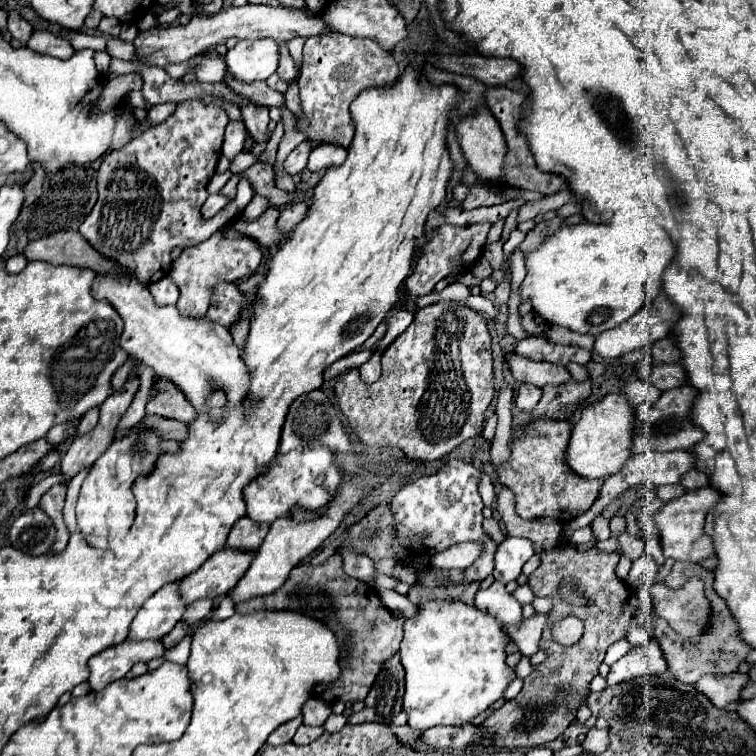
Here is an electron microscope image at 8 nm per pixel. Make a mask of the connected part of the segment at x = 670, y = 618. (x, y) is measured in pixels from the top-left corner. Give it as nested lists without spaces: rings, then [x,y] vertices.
[[[690,578],[680,590],[670,590],[664,584],[650,588],[652,606],[668,626],[682,636],[696,636],[708,626],[710,606],[704,596],[704,584],[700,578]]]

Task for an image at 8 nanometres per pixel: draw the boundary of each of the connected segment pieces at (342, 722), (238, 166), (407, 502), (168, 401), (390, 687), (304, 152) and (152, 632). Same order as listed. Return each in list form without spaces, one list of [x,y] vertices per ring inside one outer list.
[[[330,714],[328,720],[324,722],[324,730],[326,732],[336,732],[336,730],[340,730],[344,726],[346,726],[346,718],[344,716],[336,716],[336,714]]]
[[[242,152],[242,154],[238,154],[238,156],[230,162],[230,172],[232,172],[232,174],[244,172],[244,170],[250,168],[254,162],[256,162],[256,158],[250,156],[250,152]]]
[[[446,456],[444,464],[438,472],[434,472],[430,476],[420,476],[416,480],[410,480],[408,484],[404,484],[404,488],[390,502],[390,512],[394,516],[394,530],[400,538],[400,542],[406,548],[428,550],[428,554],[444,552],[446,548],[460,544],[460,542],[482,542],[488,534],[482,530],[484,504],[482,504],[482,498],[478,494],[478,478],[480,478],[478,468],[464,462],[462,458]]]
[[[156,378],[154,390],[156,390],[156,396],[148,400],[146,414],[158,414],[162,418],[172,418],[172,420],[180,420],[180,422],[194,420],[196,410],[186,400],[182,390],[178,390],[176,384],[172,384],[164,378]]]
[[[400,654],[390,656],[382,664],[382,670],[366,696],[364,710],[352,714],[348,724],[362,724],[362,722],[386,722],[390,724],[392,718],[402,710],[402,696],[404,696],[404,668],[400,664]]]
[[[302,142],[298,148],[294,148],[294,150],[288,154],[288,158],[286,158],[284,164],[282,164],[282,170],[284,170],[286,174],[290,174],[290,176],[300,174],[300,172],[306,168],[308,156],[310,156],[310,146],[308,146],[308,142]]]
[[[166,584],[144,602],[130,624],[130,640],[158,640],[166,636],[182,618],[186,606],[178,596],[178,584]]]

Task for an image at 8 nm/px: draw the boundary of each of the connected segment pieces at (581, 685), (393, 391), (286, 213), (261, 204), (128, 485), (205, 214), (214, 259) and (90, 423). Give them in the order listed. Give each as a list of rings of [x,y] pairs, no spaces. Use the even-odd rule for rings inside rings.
[[[502,488],[500,494],[496,496],[496,510],[506,526],[506,532],[508,536],[518,536],[518,538],[526,538],[526,540],[532,540],[534,546],[536,546],[536,554],[540,556],[540,566],[530,574],[530,588],[534,590],[536,596],[546,596],[546,598],[552,598],[552,608],[548,612],[548,618],[564,618],[568,614],[572,616],[578,616],[586,622],[584,626],[584,634],[580,638],[580,644],[574,644],[570,648],[562,648],[558,646],[552,638],[550,638],[550,630],[544,630],[542,632],[542,638],[540,638],[540,644],[538,644],[538,650],[544,650],[548,656],[542,664],[534,666],[532,674],[524,680],[524,688],[522,692],[514,698],[514,700],[508,700],[502,708],[498,708],[496,712],[492,712],[480,726],[484,730],[482,734],[482,746],[484,748],[492,748],[492,746],[498,746],[498,748],[536,748],[536,746],[542,746],[542,744],[548,744],[552,740],[556,740],[576,718],[576,712],[582,704],[586,704],[586,698],[590,694],[590,680],[598,674],[598,666],[602,664],[604,660],[604,654],[608,650],[608,646],[612,646],[616,640],[622,640],[626,638],[630,626],[638,624],[638,622],[644,622],[644,614],[640,612],[640,598],[636,596],[630,596],[630,588],[626,588],[624,582],[620,582],[614,574],[616,570],[616,564],[620,560],[620,556],[616,552],[612,554],[606,554],[606,552],[600,552],[598,548],[586,548],[586,550],[578,550],[576,546],[572,548],[570,542],[564,542],[564,548],[560,548],[560,536],[562,536],[562,524],[558,520],[522,520],[516,510],[514,510],[514,494],[508,490],[508,488]],[[560,580],[574,580],[580,590],[584,590],[586,596],[590,596],[590,600],[594,600],[592,606],[586,606],[586,608],[580,608],[580,606],[572,606],[572,604],[564,604],[560,598],[558,598],[558,590],[556,586],[560,584]]]
[[[436,302],[436,304],[430,304],[422,310],[418,310],[414,314],[414,320],[412,324],[406,328],[406,332],[402,332],[382,354],[382,376],[378,382],[374,384],[364,384],[358,376],[358,370],[348,370],[346,374],[342,374],[336,384],[334,384],[334,396],[338,400],[338,406],[342,410],[342,414],[346,416],[350,428],[354,430],[356,438],[360,442],[364,442],[366,446],[370,448],[398,448],[402,450],[406,456],[410,456],[410,460],[420,460],[420,462],[430,462],[430,460],[438,460],[438,458],[444,458],[446,454],[450,454],[454,448],[458,448],[464,440],[468,438],[476,438],[482,430],[482,422],[484,422],[484,416],[486,416],[486,410],[492,402],[492,396],[494,396],[494,372],[492,372],[492,352],[490,352],[490,334],[488,334],[488,328],[486,328],[486,320],[474,312],[472,308],[464,306],[464,304],[458,304],[458,302]]]
[[[298,202],[298,204],[288,204],[282,208],[280,218],[278,218],[278,230],[282,232],[290,232],[306,214],[308,210],[308,202]]]
[[[254,196],[254,198],[250,200],[250,204],[244,208],[242,216],[244,216],[246,220],[254,220],[254,218],[258,218],[268,206],[270,206],[270,204],[266,202],[266,198],[262,198],[262,196]]]
[[[134,428],[130,434],[116,438],[112,442],[112,446],[94,462],[86,480],[82,482],[80,496],[76,502],[78,532],[82,532],[86,536],[86,542],[90,546],[100,548],[104,538],[110,538],[114,534],[120,534],[120,532],[126,532],[132,528],[136,510],[132,482],[144,470],[154,468],[156,456],[162,454],[160,442],[162,442],[160,436]]]
[[[212,194],[212,196],[208,196],[208,200],[206,200],[204,206],[202,206],[202,218],[204,218],[204,220],[212,218],[212,216],[214,216],[218,210],[222,210],[226,204],[228,204],[228,198],[224,198],[222,194]]]
[[[232,226],[218,230],[210,240],[194,246],[194,248],[182,250],[182,254],[178,256],[178,260],[174,260],[172,270],[170,270],[170,278],[180,288],[180,298],[176,304],[178,310],[184,316],[194,316],[194,318],[206,316],[214,286],[220,280],[236,282],[240,278],[248,278],[250,274],[254,274],[260,260],[262,260],[260,246],[254,240],[238,234]]]
[[[92,408],[92,410],[88,410],[82,418],[80,418],[80,424],[78,424],[78,434],[86,434],[86,432],[90,432],[94,426],[98,424],[98,408]]]

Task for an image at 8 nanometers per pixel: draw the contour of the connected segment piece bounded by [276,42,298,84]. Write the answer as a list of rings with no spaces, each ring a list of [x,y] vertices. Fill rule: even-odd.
[[[278,42],[280,48],[282,48],[282,56],[280,56],[280,66],[278,66],[278,76],[280,80],[284,80],[286,84],[290,84],[296,76],[298,76],[298,64],[292,60],[292,56],[288,54],[288,48],[286,48],[286,42]]]

